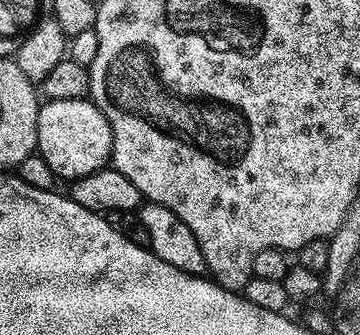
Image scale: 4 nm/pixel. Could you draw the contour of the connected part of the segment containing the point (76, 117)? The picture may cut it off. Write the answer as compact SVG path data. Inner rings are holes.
M46 100L38 109L38 146L37 155L52 166L55 177L59 181L73 182L92 175L107 167L112 160L112 130L108 126L108 118L94 105L93 100Z

